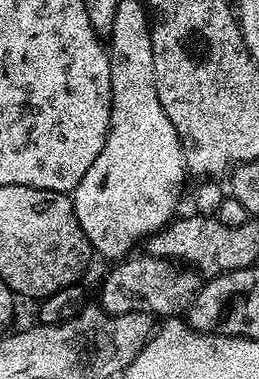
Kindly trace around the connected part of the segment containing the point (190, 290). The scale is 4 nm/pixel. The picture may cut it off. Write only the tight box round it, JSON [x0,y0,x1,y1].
[99,252,203,320]

